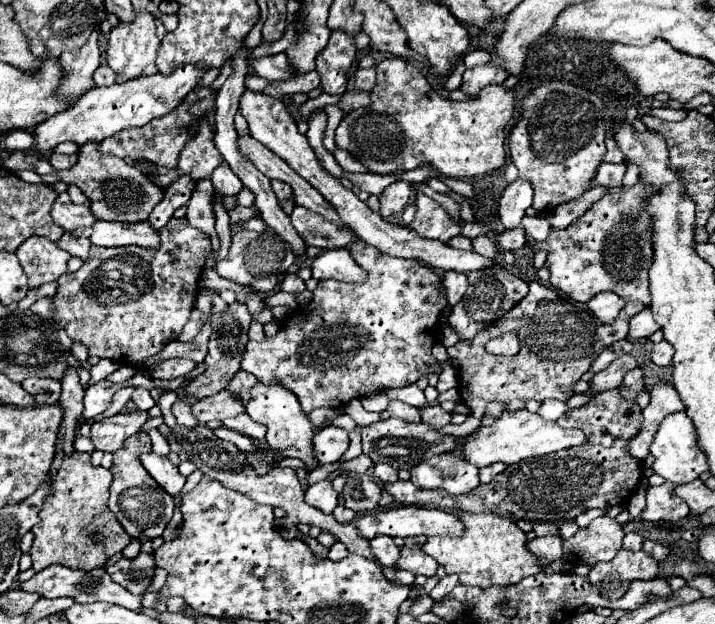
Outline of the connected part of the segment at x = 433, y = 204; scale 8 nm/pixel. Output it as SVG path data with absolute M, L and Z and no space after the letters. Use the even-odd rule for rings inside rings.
M417 193L415 205L417 213L409 227L417 235L425 239L439 239L441 243L447 243L451 237L461 235L461 225L435 199Z

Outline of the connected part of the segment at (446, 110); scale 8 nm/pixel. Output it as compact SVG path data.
M389 57L377 65L377 81L373 93L373 105L367 109L351 111L343 117L341 125L335 131L335 143L341 149L347 149L373 173L401 173L415 169L423 163L433 165L445 177L475 177L497 171L505 165L505 127L509 125L515 113L515 91L505 89L503 85L489 85L483 89L477 101L449 101L437 95L423 71L405 59Z

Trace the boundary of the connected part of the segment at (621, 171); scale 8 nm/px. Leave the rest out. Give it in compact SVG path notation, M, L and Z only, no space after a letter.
M603 163L599 167L599 173L595 175L595 181L593 181L593 187L597 185L607 185L607 187L621 187L621 179L627 171L627 165L625 163Z

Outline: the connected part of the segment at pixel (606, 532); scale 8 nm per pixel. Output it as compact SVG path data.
M597 517L589 527L579 529L571 539L563 541L565 561L595 565L599 561L611 561L621 549L623 529L615 519Z

